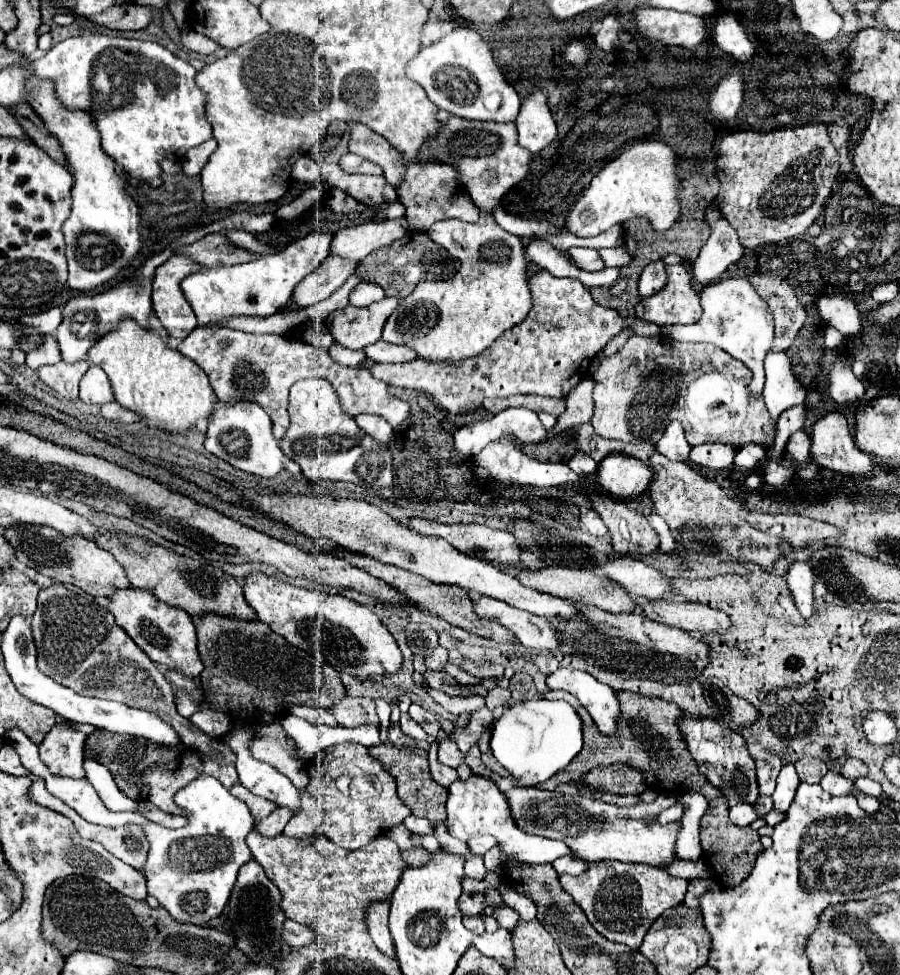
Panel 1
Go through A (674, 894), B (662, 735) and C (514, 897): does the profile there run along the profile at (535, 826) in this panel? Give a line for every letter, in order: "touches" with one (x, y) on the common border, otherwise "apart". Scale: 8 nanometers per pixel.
A: touches (629, 862)
B: touches (544, 789)
C: apart

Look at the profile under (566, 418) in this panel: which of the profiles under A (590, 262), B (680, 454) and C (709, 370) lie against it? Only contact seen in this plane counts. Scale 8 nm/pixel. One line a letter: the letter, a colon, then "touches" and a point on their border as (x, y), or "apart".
A: apart
B: apart
C: touches (592, 396)

